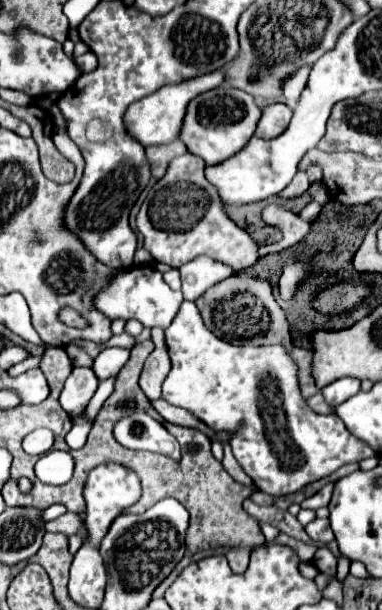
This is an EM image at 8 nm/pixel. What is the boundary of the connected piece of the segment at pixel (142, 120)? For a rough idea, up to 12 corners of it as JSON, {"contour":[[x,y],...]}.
{"contour":[[225,70],[167,84],[131,104],[125,126],[141,144],[173,142],[187,106]]}

